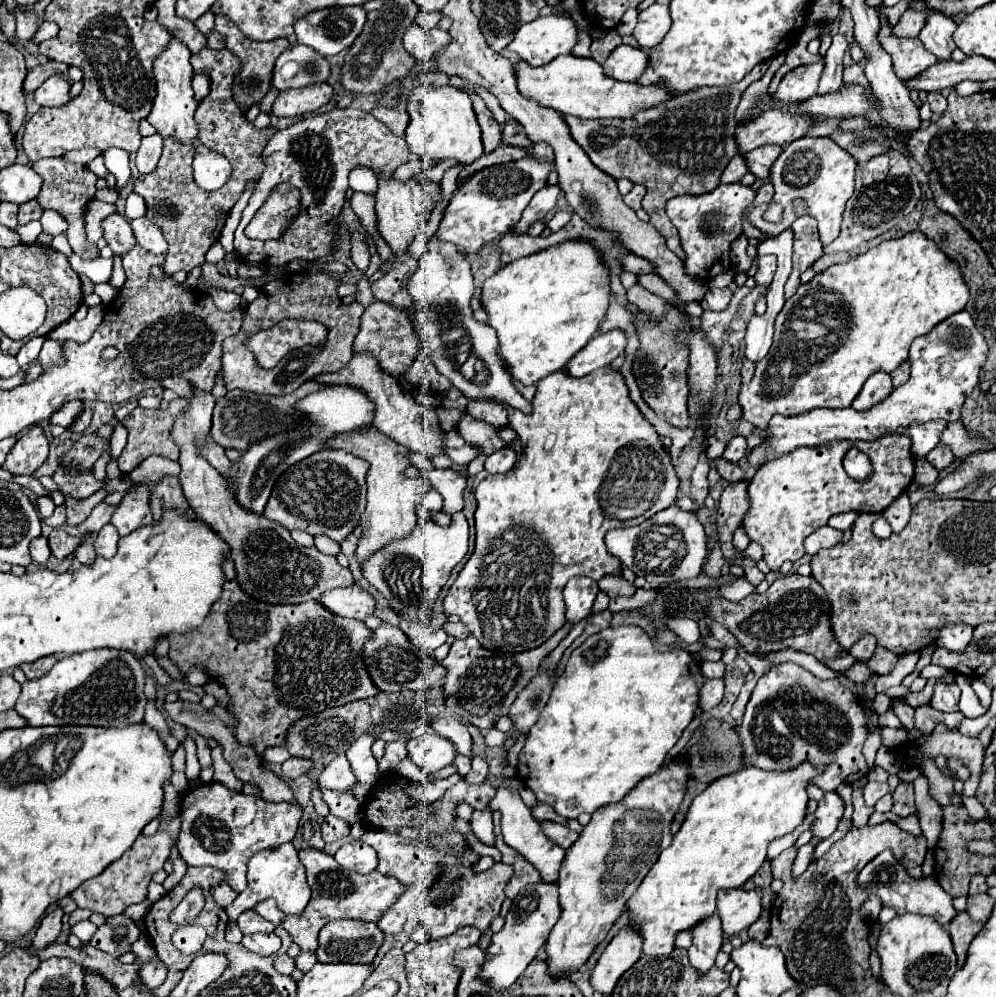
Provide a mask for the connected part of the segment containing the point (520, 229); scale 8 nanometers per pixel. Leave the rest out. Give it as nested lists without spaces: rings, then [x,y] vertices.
[[[546,185],[544,189],[540,189],[540,191],[532,197],[532,201],[528,203],[526,211],[522,213],[522,219],[514,225],[512,233],[514,233],[514,235],[526,233],[530,225],[534,225],[536,221],[544,219],[546,213],[556,207],[558,195],[560,195],[560,187],[558,187],[558,185]]]

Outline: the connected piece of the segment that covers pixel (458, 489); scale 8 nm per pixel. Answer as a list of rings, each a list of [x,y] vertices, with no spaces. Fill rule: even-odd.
[[[426,469],[424,473],[420,471],[420,475],[424,475],[430,483],[432,489],[436,489],[442,499],[442,511],[454,515],[456,511],[460,511],[464,507],[464,489],[466,489],[466,479],[460,477],[456,471],[450,469]]]

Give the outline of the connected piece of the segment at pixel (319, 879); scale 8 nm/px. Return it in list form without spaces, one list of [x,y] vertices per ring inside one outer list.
[[[310,847],[302,849],[298,853],[298,859],[306,869],[308,885],[312,889],[312,899],[302,915],[294,915],[290,917],[292,921],[282,921],[280,925],[292,935],[294,943],[302,951],[316,951],[320,929],[334,919],[358,919],[358,921],[376,923],[406,891],[406,885],[402,885],[398,879],[386,877],[378,871],[372,871],[366,875],[346,871],[334,861],[332,855],[318,849],[310,849]]]

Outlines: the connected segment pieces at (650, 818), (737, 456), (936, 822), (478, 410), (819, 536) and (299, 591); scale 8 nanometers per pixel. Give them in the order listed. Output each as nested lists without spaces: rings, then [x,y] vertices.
[[[676,757],[668,767],[662,767],[658,773],[642,779],[634,787],[634,791],[630,791],[620,803],[604,805],[602,809],[592,813],[592,821],[584,827],[578,841],[566,851],[566,857],[560,867],[558,891],[560,891],[562,915],[544,945],[548,953],[546,961],[550,967],[548,975],[568,977],[570,973],[578,971],[588,961],[596,945],[604,941],[614,921],[622,915],[626,901],[634,895],[640,881],[656,863],[660,851],[664,851],[672,843],[670,823],[682,803],[682,795],[686,793],[686,783],[688,783],[688,763],[684,757]]]
[[[734,437],[728,443],[728,447],[726,447],[726,451],[724,451],[722,457],[726,461],[730,461],[730,463],[738,463],[744,455],[746,455],[746,439],[744,437]]]
[[[924,775],[914,779],[916,789],[916,805],[918,805],[918,819],[922,834],[927,839],[928,850],[936,848],[942,831],[942,809],[928,793],[928,779]]]
[[[470,401],[468,403],[468,413],[472,415],[472,419],[490,423],[496,429],[508,425],[506,409],[500,403],[496,403],[496,401]]]
[[[822,527],[818,531],[814,531],[806,541],[804,541],[804,547],[806,547],[806,553],[808,555],[814,555],[818,553],[820,549],[826,549],[826,547],[834,547],[842,541],[842,531],[838,529],[832,529],[832,527]]]
[[[198,391],[198,395],[190,399],[190,407],[184,411],[186,415],[182,415],[172,429],[174,441],[180,447],[178,463],[182,471],[178,479],[198,519],[202,519],[202,523],[214,529],[214,533],[228,543],[230,559],[234,561],[240,589],[262,603],[294,605],[294,603],[320,599],[324,591],[354,585],[352,573],[344,571],[344,567],[336,561],[336,557],[324,555],[316,547],[298,545],[290,537],[290,531],[284,529],[282,525],[266,519],[264,515],[256,515],[238,507],[234,499],[234,491],[226,487],[224,477],[214,467],[210,467],[210,463],[206,463],[206,459],[202,459],[194,449],[194,439],[198,435],[204,437],[210,433],[212,409],[214,409],[214,397],[210,393]]]

